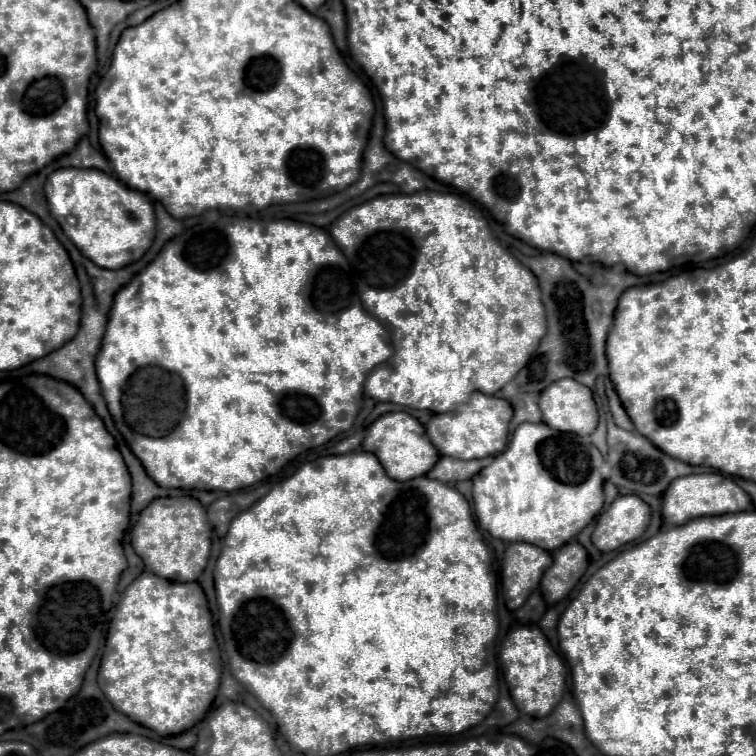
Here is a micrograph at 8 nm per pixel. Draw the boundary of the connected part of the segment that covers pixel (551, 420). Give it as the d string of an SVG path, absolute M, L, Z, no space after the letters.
M572 378L552 382L540 396L540 410L544 422L554 430L590 436L598 426L598 410L590 388Z

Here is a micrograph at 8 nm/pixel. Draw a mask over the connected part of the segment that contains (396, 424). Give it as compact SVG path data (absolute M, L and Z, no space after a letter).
M390 412L390 414L380 416L368 428L362 448L366 452L376 454L378 460L382 462L386 474L390 474L390 478L400 480L400 482L406 482L416 476L424 476L440 460L440 454L434 448L434 444L428 440L424 426L408 412Z

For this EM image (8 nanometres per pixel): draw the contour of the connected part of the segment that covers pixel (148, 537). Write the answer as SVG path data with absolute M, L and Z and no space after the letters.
M192 496L152 500L140 512L130 536L134 552L144 560L146 570L162 578L174 582L194 582L208 564L212 526L208 524L206 508Z

